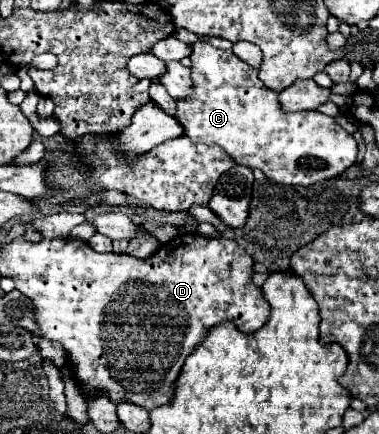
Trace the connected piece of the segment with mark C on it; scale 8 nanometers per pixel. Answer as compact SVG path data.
M197 42L193 44L191 62L193 96L189 100L177 100L177 122L183 126L185 136L189 136L193 142L217 144L237 164L251 170L259 168L269 180L289 186L311 186L315 182L335 178L357 162L357 142L335 122L335 118L315 110L293 114L283 112L279 108L277 92L265 88L257 76L257 70L239 60L231 50L219 50L207 42Z

